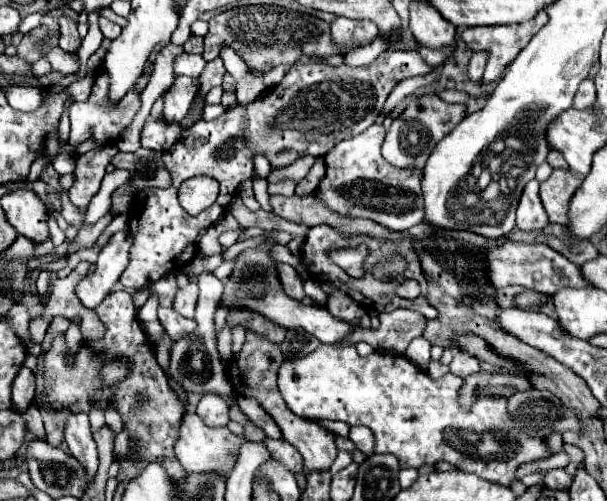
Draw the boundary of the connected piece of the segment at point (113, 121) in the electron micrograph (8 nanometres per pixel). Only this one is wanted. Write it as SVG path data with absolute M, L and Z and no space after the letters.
M104 70L98 72L98 76L94 80L94 88L92 88L90 98L86 102L74 102L72 104L72 108L70 108L70 124L72 124L72 128L70 128L70 138L68 138L68 144L72 148L78 148L88 138L94 138L96 146L100 146L100 148L106 146L108 142L118 140L118 136L126 130L126 126L134 120L136 112L140 110L140 104L142 104L140 96L142 96L142 92L136 86L122 98L122 102L120 102L122 108L110 108L108 106L108 110L104 110L102 106L108 104L108 82L110 82L108 74Z

